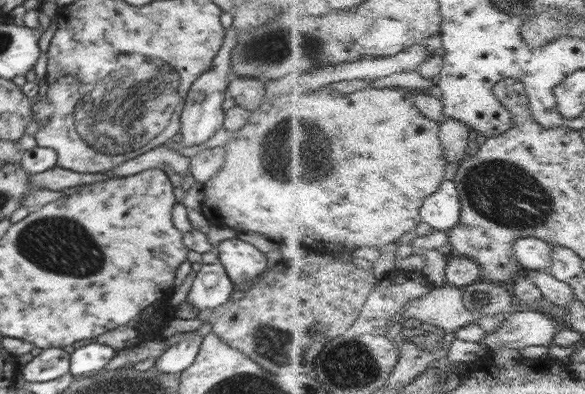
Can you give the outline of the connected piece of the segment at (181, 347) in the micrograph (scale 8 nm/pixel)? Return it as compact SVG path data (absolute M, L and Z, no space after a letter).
M185 333L180 341L168 347L156 359L154 367L164 374L180 374L194 363L202 340L200 333Z

